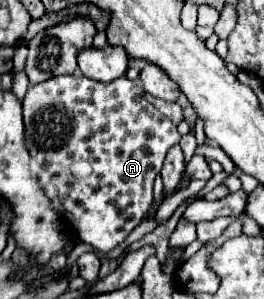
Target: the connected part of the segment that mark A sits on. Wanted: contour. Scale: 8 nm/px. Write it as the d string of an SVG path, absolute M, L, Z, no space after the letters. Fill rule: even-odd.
M55 76L29 86L23 98L23 122L39 188L47 198L59 200L59 212L69 228L101 252L113 250L147 216L155 176L167 150L181 140L177 126L125 76L109 84L85 76Z

